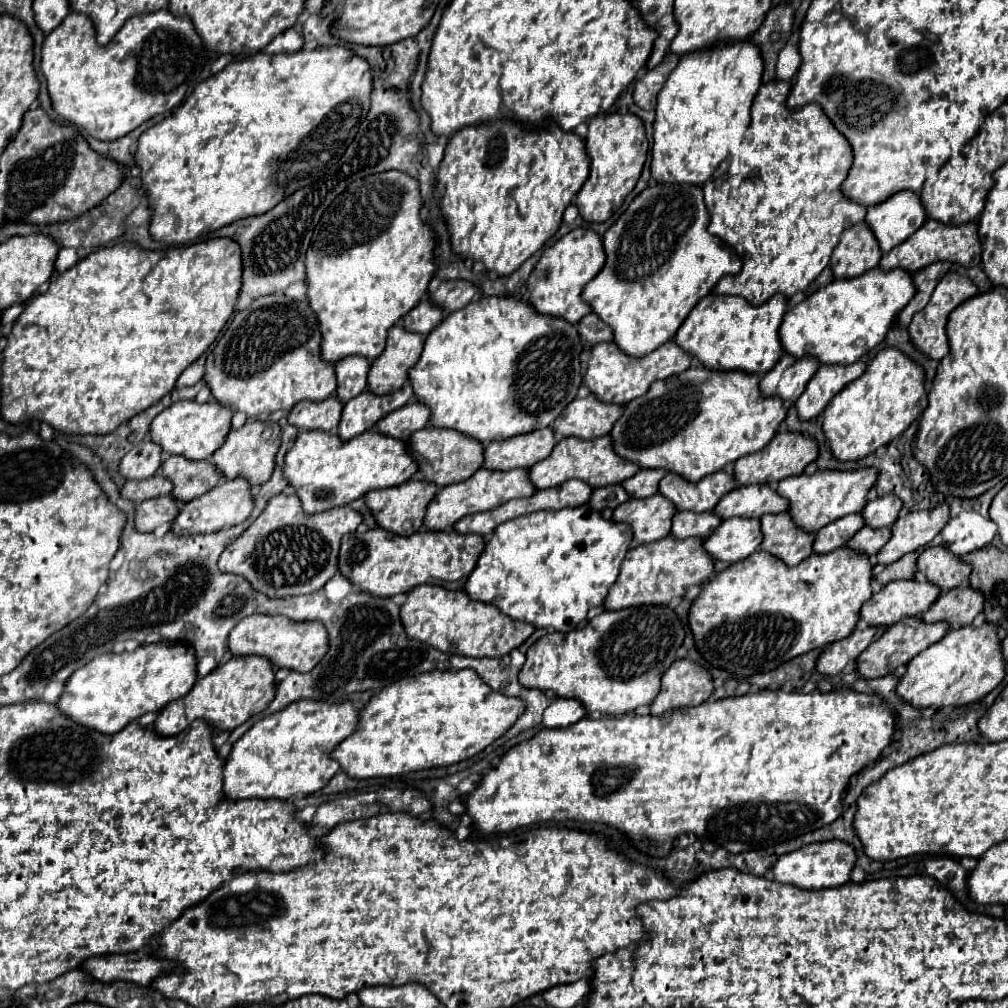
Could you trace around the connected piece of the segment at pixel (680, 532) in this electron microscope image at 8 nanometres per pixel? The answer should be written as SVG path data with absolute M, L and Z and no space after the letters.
M678 511L672 519L672 535L678 539L686 537L708 537L722 519L714 511L694 513L694 511Z

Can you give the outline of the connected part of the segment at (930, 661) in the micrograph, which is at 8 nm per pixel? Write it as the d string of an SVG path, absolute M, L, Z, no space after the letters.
M982 623L980 627L966 625L962 629L952 629L942 641L930 645L908 663L908 671L898 685L898 695L904 697L904 701L912 703L914 707L968 705L984 699L994 687L1000 685L1004 675L1006 675L1006 661L1002 655L1002 639L998 637L998 625L994 623Z

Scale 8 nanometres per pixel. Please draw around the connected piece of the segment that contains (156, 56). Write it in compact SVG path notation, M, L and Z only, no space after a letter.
M168 7L158 13L142 13L126 23L126 29L120 29L110 45L98 45L94 23L84 13L70 13L50 35L44 39L42 47L42 73L48 81L48 93L52 97L54 109L66 117L70 123L84 127L92 137L102 141L114 141L154 115L166 113L182 103L194 79L198 81L202 69L210 61L210 51L196 33L190 17L178 17Z

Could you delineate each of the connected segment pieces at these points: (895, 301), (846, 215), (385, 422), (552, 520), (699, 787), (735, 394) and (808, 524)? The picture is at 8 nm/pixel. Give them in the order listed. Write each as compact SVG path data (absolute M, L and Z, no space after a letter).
M874 267L852 279L834 279L784 315L780 327L782 347L794 357L814 355L826 365L856 363L866 349L874 349L884 341L886 333L898 321L898 313L908 305L914 293L912 275L902 269L884 271Z
M780 79L760 87L752 105L752 123L742 147L730 157L730 167L726 171L728 183L716 185L716 181L710 179L702 187L710 213L708 231L736 249L738 257L742 259L742 271L722 277L712 293L738 295L754 305L762 305L776 293L792 297L794 293L804 291L822 273L822 269L828 267L832 249L838 245L842 231L866 217L866 207L842 193L842 183L852 167L850 143L842 139L842 133L826 117L822 107L818 107L818 103L788 109L786 99L790 87L792 81Z
M412 401L402 409L396 409L392 415L382 419L376 427L380 433L390 435L400 441L408 441L414 431L420 431L430 421L430 409L420 401Z
M590 505L530 513L496 527L464 589L472 599L494 603L512 619L570 631L586 619L590 607L604 603L630 545L632 527L606 521Z
M814 689L812 693L802 691L758 691L750 695L740 697L726 697L716 701L706 701L698 707L668 711L666 715L634 715L626 713L620 717L600 717L590 719L584 717L578 723L566 727L566 729L542 729L536 737L530 741L524 741L510 749L500 765L492 769L478 785L476 791L470 793L470 797L464 799L466 813L472 817L474 827L482 833L506 833L514 831L518 827L526 827L532 823L544 823L544 821L596 821L596 823L608 823L612 827L618 827L620 831L628 833L632 845L650 857L666 857L668 849L672 847L674 839L680 833L694 833L696 837L706 835L714 841L718 847L730 851L730 853L742 853L742 851L758 851L768 849L768 845L780 845L784 841L796 839L804 833L810 833L814 829L826 827L832 821L836 821L842 815L842 799L848 789L850 777L858 775L860 769L864 769L868 763L874 763L882 751L892 743L892 737L896 733L896 715L888 707L880 707L878 697L858 693L854 689L832 689L828 693L820 693Z
M692 365L686 373L668 377L666 381L656 381L650 391L642 397L624 405L622 417L616 421L610 435L614 437L614 449L628 461L640 467L656 467L676 471L684 479L696 483L702 477L724 469L742 455L760 451L778 431L780 423L786 419L786 405L780 397L764 397L760 393L760 377L742 371L712 371L702 365Z
M856 469L856 471L816 471L812 475L796 475L782 479L778 483L778 493L790 501L790 515L798 527L808 533L818 533L824 525L864 509L868 503L868 493L876 485L878 471L872 469Z

